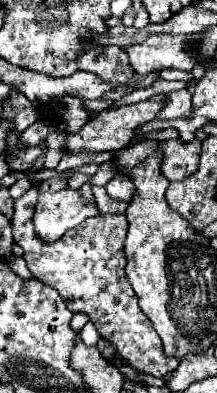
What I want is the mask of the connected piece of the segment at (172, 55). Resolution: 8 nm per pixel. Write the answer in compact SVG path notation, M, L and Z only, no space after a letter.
M154 33L144 43L128 45L130 65L136 73L150 73L162 69L178 69L178 71L192 71L198 63L196 57L184 51L184 43L194 43L200 37L196 35L164 35Z

